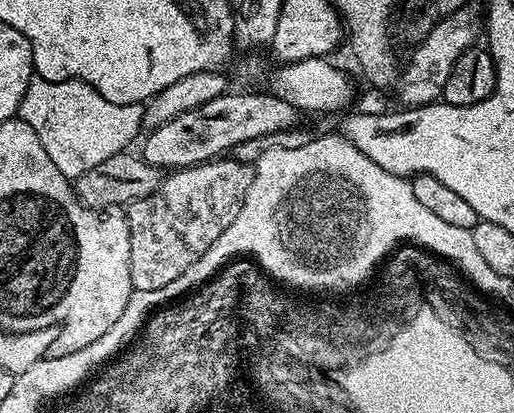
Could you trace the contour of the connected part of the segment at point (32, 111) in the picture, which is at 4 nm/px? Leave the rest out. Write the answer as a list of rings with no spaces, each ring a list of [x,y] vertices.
[[[35,77],[29,89],[25,89],[19,115],[30,125],[33,133],[37,133],[53,165],[61,169],[66,179],[74,181],[81,177],[81,173],[89,173],[89,169],[101,165],[101,161],[124,154],[130,148],[127,146],[135,138],[140,138],[139,131],[144,130],[143,109],[144,104],[141,103],[117,105],[113,101],[105,101],[97,89],[80,79],[58,83]]]

